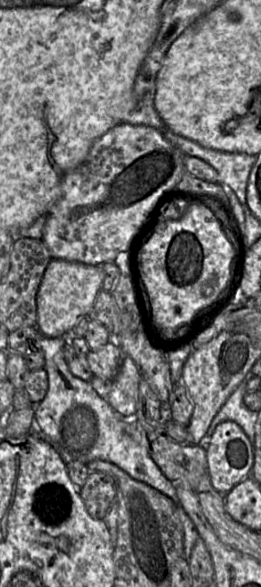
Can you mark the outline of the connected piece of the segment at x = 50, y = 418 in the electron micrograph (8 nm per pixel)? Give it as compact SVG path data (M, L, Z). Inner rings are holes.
M42 334L34 342L34 350L41 350L45 357L44 370L48 375L48 390L44 399L34 406L34 424L40 434L59 453L67 464L79 461L88 464L94 460L108 461L126 472L133 479L143 482L173 500L184 530L184 557L189 562L192 549L200 535L190 517L182 508L176 485L163 474L148 450L127 432L126 419L115 411L107 400L97 394L89 381L74 376L63 355L66 337L47 337Z

